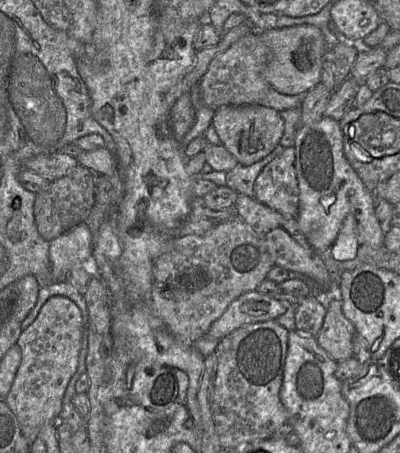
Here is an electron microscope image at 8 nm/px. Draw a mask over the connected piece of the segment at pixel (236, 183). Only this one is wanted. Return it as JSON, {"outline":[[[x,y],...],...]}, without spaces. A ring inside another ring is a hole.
{"outline":[[[278,144],[274,150],[263,159],[249,165],[237,165],[234,169],[226,172],[226,185],[236,193],[254,198],[254,182],[260,171],[271,162],[276,156],[282,153],[282,148]]]}

